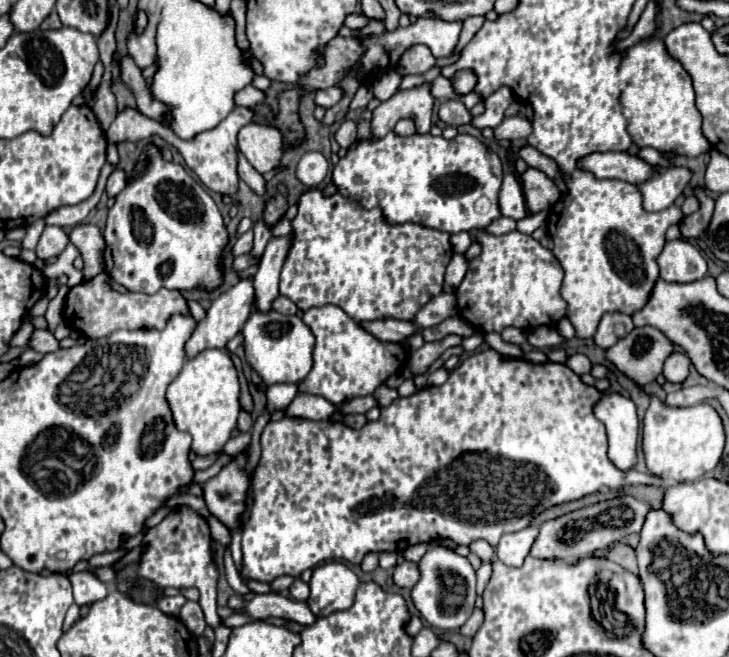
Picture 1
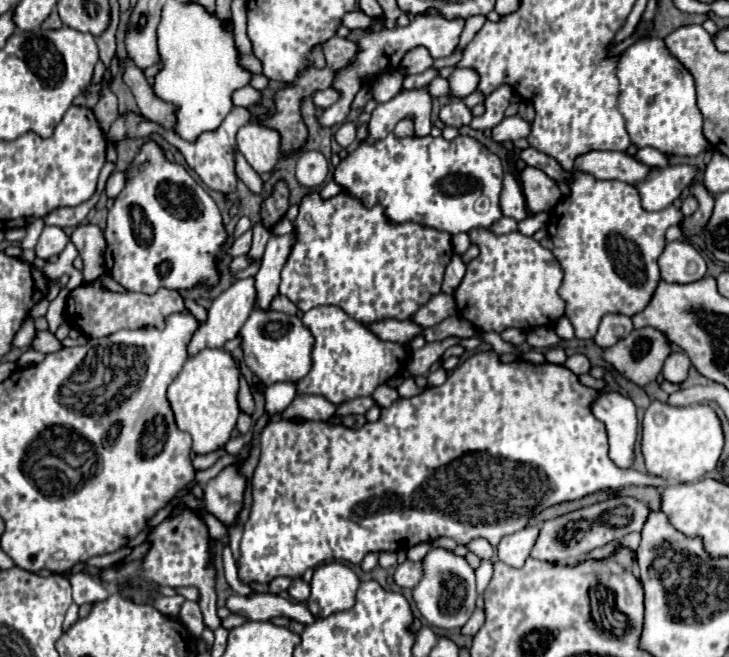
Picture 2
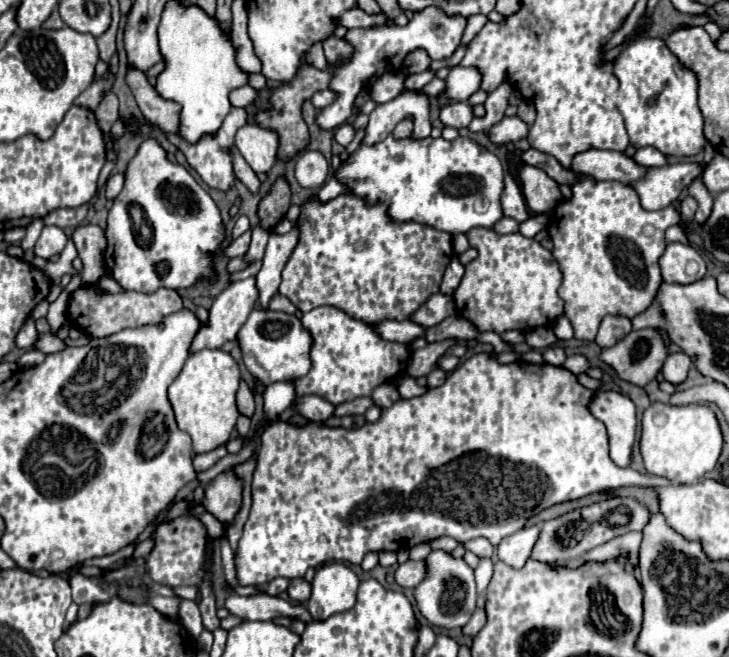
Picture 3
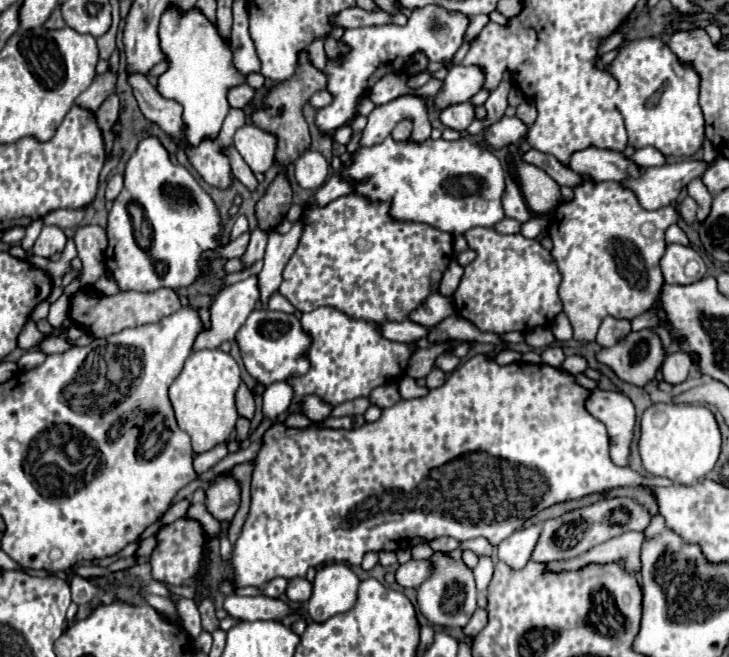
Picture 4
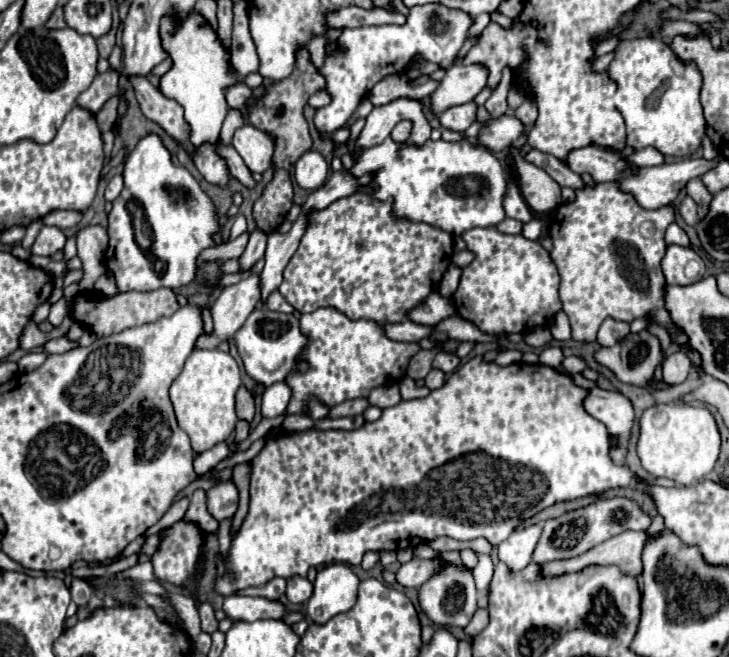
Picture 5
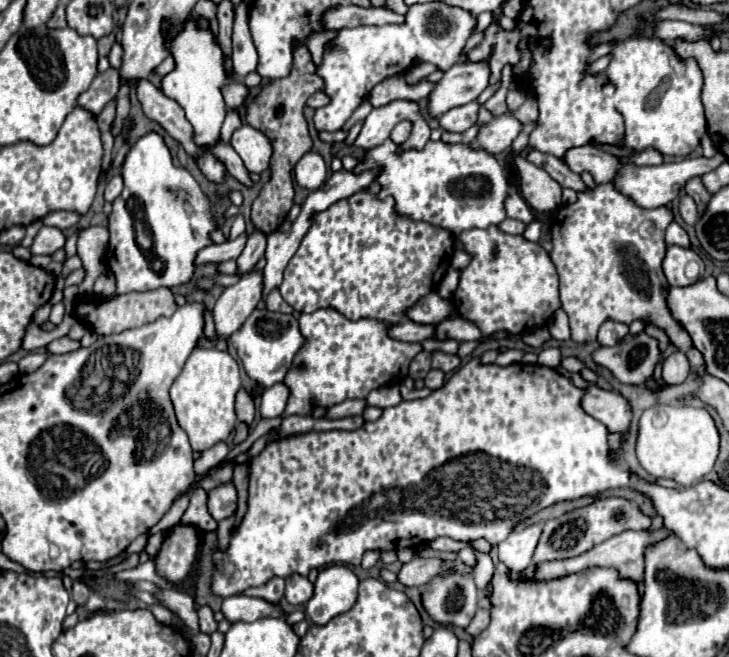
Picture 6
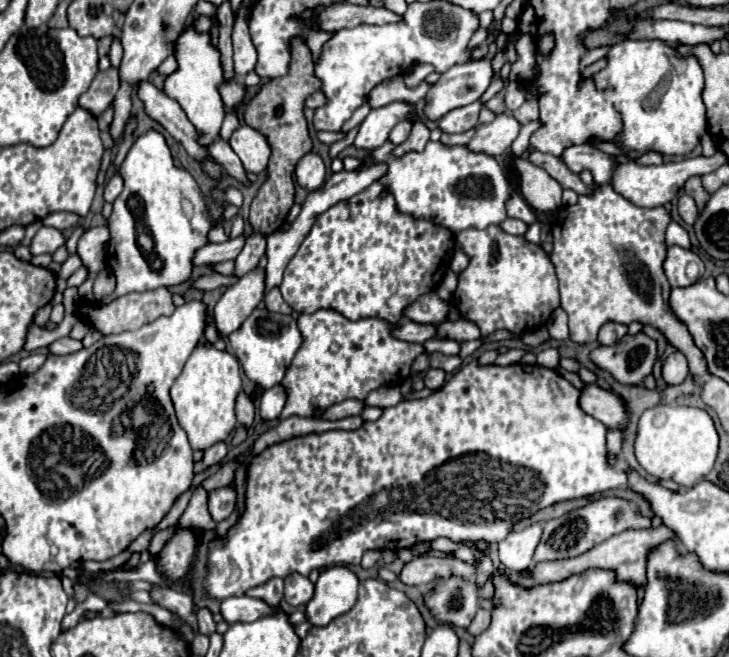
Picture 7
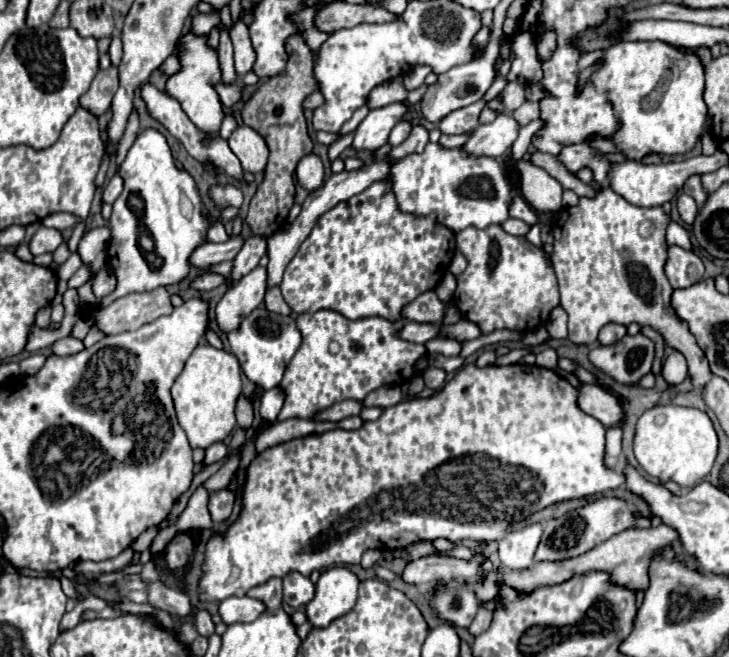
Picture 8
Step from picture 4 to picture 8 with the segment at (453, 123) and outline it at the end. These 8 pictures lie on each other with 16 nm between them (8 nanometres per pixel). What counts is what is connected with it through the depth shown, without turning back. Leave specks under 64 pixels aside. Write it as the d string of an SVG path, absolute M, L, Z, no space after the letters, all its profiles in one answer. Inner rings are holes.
M480 100L472 106L454 110L438 124L438 128L442 134L466 134L466 132L478 128L478 116L484 108L486 108L486 100Z

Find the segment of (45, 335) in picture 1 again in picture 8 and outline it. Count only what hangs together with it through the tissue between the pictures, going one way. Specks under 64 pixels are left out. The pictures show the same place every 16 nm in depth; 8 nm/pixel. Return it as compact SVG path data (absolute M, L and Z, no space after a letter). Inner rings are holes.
M70 336L52 344L52 352L58 354L58 356L70 356L70 354L76 354L76 352L82 352L82 350L84 350L82 340L74 340Z

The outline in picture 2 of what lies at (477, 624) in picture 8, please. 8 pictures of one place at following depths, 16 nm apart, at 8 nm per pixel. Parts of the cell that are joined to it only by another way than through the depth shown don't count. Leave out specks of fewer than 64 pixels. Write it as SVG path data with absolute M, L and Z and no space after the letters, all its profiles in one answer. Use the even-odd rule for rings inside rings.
M476 608L474 614L470 616L470 620L466 622L466 626L462 626L462 634L464 636L474 636L484 624L484 610L482 608Z

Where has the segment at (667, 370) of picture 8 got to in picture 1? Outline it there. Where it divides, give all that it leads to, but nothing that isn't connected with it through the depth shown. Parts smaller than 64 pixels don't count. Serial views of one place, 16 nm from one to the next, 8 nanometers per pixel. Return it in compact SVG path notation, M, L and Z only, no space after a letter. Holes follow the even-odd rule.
M672 352L666 362L664 362L664 378L672 384L682 384L688 378L688 370L690 370L690 360L686 354L680 352Z

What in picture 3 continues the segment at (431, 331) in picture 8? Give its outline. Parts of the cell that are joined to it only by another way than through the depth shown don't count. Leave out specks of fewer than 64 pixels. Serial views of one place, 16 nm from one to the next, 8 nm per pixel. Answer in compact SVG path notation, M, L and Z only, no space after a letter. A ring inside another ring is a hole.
M386 320L386 322L380 322L376 324L376 330L380 332L382 338L386 340L392 340L392 342L414 342L416 338L424 336L426 334L426 328L412 322L412 320L402 320L402 322L396 322L396 320Z

